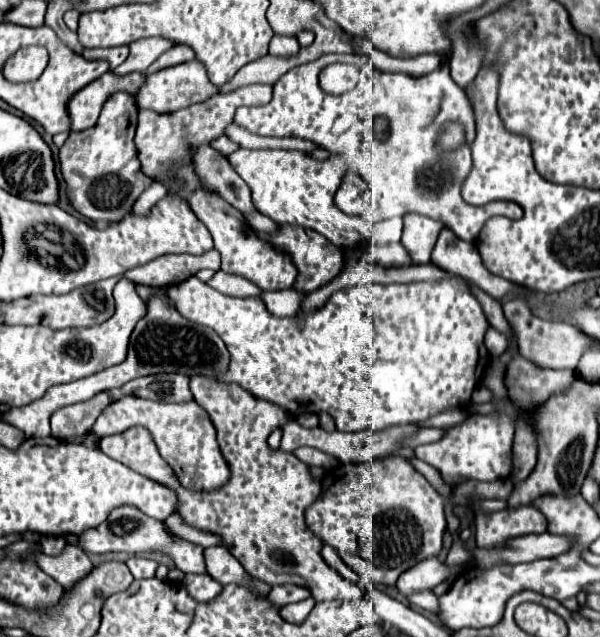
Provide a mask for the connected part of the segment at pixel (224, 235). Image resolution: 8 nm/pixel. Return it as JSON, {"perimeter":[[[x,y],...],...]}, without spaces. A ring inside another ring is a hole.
{"perimeter":[[[249,84],[227,94],[215,94],[205,102],[181,108],[171,114],[157,114],[153,110],[137,108],[139,122],[135,146],[143,174],[147,174],[151,180],[165,184],[169,196],[179,196],[187,200],[193,214],[197,214],[197,218],[207,226],[213,236],[215,248],[221,252],[223,258],[221,270],[245,276],[263,290],[285,290],[291,288],[291,282],[295,282],[295,266],[291,266],[291,258],[287,258],[287,254],[283,254],[281,250],[275,250],[275,246],[269,246],[269,242],[263,240],[247,224],[243,212],[223,200],[217,192],[209,190],[197,176],[193,166],[193,150],[199,146],[209,146],[213,140],[225,136],[225,130],[233,124],[235,110],[239,106],[263,106],[271,98],[273,88],[269,84]]]}

